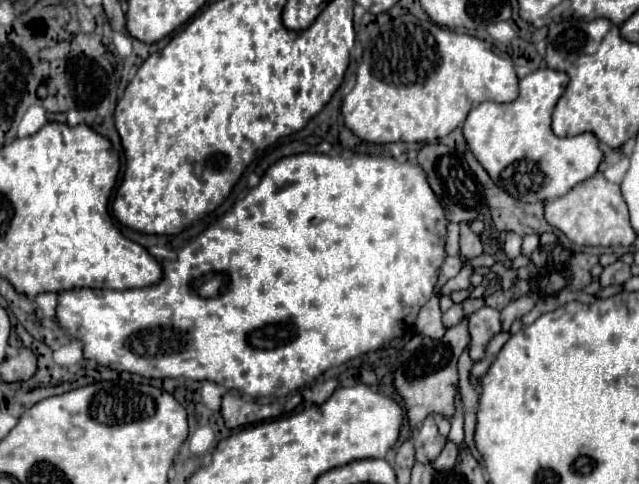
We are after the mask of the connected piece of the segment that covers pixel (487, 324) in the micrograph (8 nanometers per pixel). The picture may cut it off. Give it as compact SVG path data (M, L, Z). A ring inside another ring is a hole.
M481 307L469 317L469 335L471 335L471 357L473 361L483 359L485 345L493 335L501 331L501 321L499 321L499 311L491 307Z

